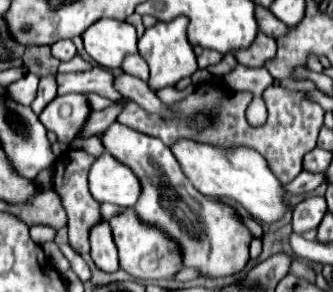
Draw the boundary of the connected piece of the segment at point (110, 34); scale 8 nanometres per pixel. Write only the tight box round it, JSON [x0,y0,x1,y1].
[82,19,138,71]

